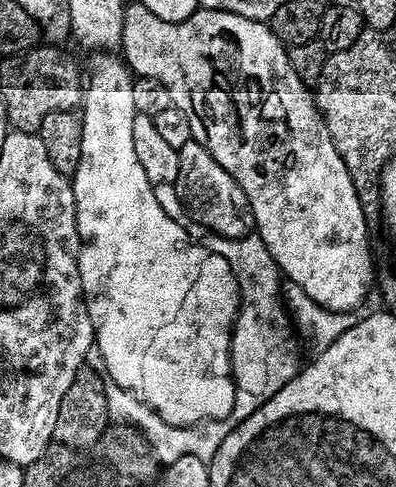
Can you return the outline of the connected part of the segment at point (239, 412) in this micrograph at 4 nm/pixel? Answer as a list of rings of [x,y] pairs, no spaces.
[[[158,184],[154,186],[154,196],[158,196],[158,204],[162,204],[166,216],[170,220],[178,220],[186,232],[199,240],[212,254],[222,256],[226,264],[236,277],[240,289],[240,305],[236,321],[232,327],[232,344],[230,347],[230,361],[232,364],[232,381],[236,384],[234,408],[227,419],[212,419],[192,426],[167,426],[148,405],[140,401],[130,392],[126,392],[114,380],[104,378],[108,417],[120,424],[136,427],[152,446],[153,454],[161,465],[168,465],[184,455],[196,456],[198,460],[211,463],[222,440],[229,435],[235,423],[246,420],[270,396],[274,396],[301,369],[300,350],[296,347],[296,334],[292,331],[292,322],[288,319],[288,310],[284,307],[284,298],[280,295],[282,275],[274,256],[270,256],[270,248],[260,239],[260,235],[253,232],[241,238],[227,238],[221,234],[214,234],[198,224],[178,196],[175,185]]]

